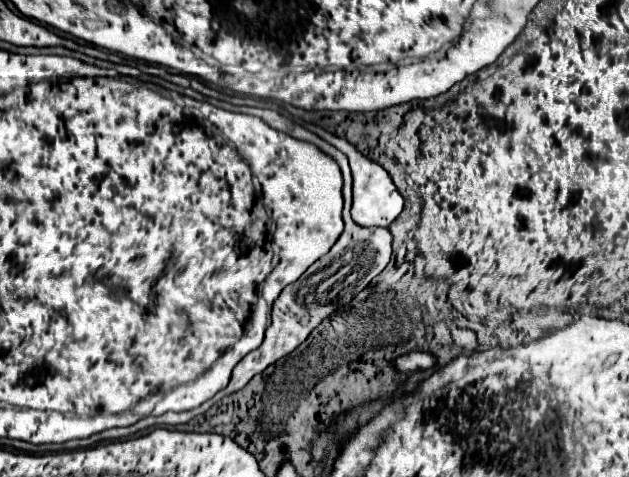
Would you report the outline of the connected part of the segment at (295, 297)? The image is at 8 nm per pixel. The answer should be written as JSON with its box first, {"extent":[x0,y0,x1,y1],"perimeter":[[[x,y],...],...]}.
{"extent":[92,77,392,444],"perimeter":[[[156,77],[156,83],[168,90],[177,91],[180,94],[184,94],[198,101],[208,100],[212,105],[225,110],[258,116],[258,118],[264,120],[270,128],[274,128],[274,130],[278,130],[278,132],[284,132],[284,134],[290,134],[292,138],[310,142],[310,144],[318,146],[324,154],[332,156],[332,158],[336,160],[336,164],[340,166],[342,174],[344,174],[344,190],[342,190],[342,192],[344,192],[344,210],[342,210],[342,216],[344,216],[344,224],[346,224],[346,226],[344,226],[344,232],[340,234],[340,238],[336,240],[336,244],[330,248],[330,252],[328,252],[324,258],[316,260],[296,282],[288,284],[288,286],[282,290],[282,294],[278,296],[278,300],[276,300],[274,306],[272,306],[272,324],[270,324],[268,330],[266,330],[264,342],[260,344],[260,348],[256,348],[256,352],[246,354],[246,356],[236,364],[236,368],[234,368],[234,372],[232,372],[230,384],[228,384],[224,390],[220,390],[212,400],[208,400],[208,404],[202,404],[200,408],[194,408],[194,410],[182,412],[182,414],[166,412],[166,414],[156,416],[156,418],[154,418],[154,416],[146,416],[146,418],[142,418],[140,422],[136,422],[134,426],[114,428],[114,430],[106,430],[106,432],[102,432],[102,434],[94,434],[94,436],[92,436],[94,444],[96,444],[96,442],[104,442],[104,440],[126,438],[126,436],[132,436],[134,432],[146,430],[146,428],[150,428],[150,426],[162,426],[162,424],[166,424],[166,426],[176,426],[176,424],[186,424],[186,422],[192,420],[194,416],[204,414],[212,404],[216,404],[218,400],[222,400],[224,396],[228,396],[228,394],[232,394],[232,392],[238,392],[238,390],[244,388],[256,374],[260,374],[260,372],[266,370],[270,364],[274,364],[276,360],[280,360],[280,358],[284,358],[288,352],[292,352],[296,346],[300,346],[300,344],[308,338],[308,334],[310,334],[324,318],[328,318],[328,316],[330,316],[332,312],[336,312],[338,308],[346,306],[360,290],[364,290],[364,288],[370,284],[370,280],[372,280],[374,276],[378,276],[378,274],[386,268],[386,264],[390,262],[390,254],[392,254],[392,236],[390,236],[390,232],[388,232],[386,228],[360,228],[360,226],[354,224],[354,220],[350,218],[350,206],[352,206],[352,176],[350,176],[348,158],[346,158],[344,154],[340,154],[336,148],[328,146],[328,142],[320,140],[320,138],[314,136],[312,132],[308,132],[306,128],[302,128],[300,124],[294,124],[292,120],[288,120],[286,116],[282,116],[282,114],[278,114],[278,112],[274,112],[274,110],[250,108],[250,106],[237,106],[226,101],[207,98],[199,92],[192,90],[192,88],[183,88],[158,77]]]}

